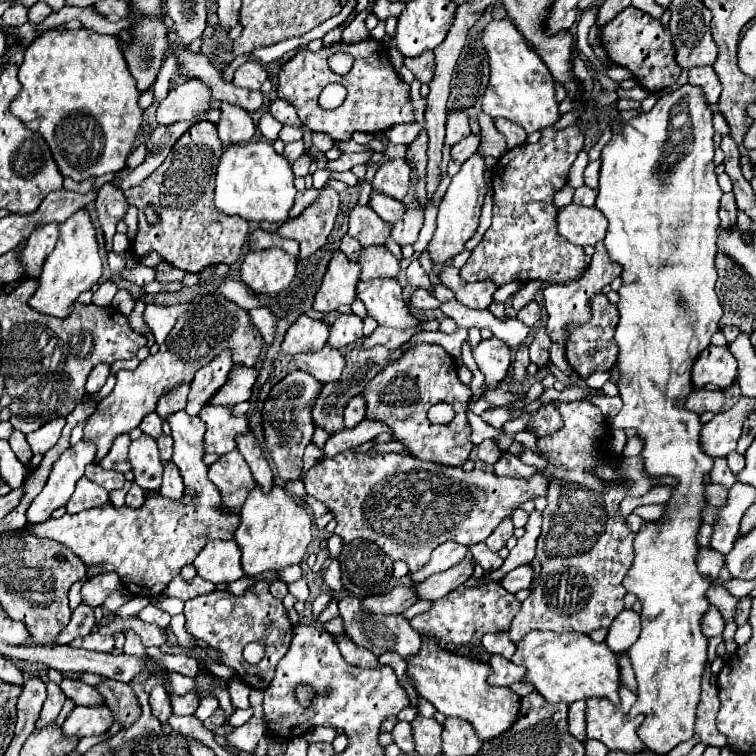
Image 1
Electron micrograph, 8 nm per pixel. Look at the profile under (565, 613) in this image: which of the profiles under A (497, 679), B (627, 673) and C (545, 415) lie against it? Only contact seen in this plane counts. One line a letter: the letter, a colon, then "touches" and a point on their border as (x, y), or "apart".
A: apart
B: apart
C: touches (561, 421)

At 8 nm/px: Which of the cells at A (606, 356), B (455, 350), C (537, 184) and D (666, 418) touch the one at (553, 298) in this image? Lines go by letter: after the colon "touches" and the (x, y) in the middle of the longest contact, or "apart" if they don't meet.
A: touches (582, 323)
B: apart
C: touches (569, 280)
D: touches (611, 258)

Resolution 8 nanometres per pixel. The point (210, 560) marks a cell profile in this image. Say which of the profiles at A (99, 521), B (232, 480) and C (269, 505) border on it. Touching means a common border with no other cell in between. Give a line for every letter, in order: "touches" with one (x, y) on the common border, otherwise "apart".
A: touches (207, 542)
B: apart
C: touches (240, 555)

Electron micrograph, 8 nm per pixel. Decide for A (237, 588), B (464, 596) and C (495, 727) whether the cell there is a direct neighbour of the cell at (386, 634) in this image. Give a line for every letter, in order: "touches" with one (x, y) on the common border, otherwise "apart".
A: apart
B: touches (415, 629)
C: touches (418, 651)

